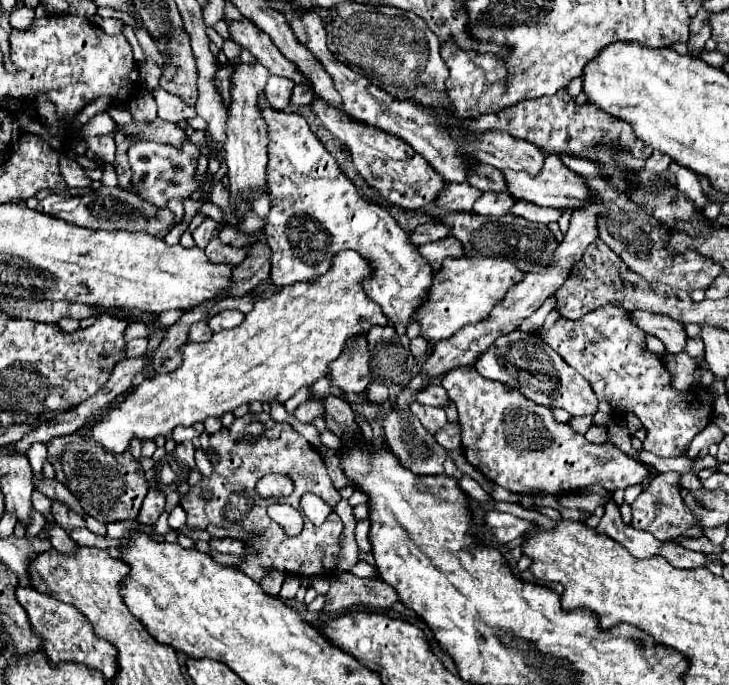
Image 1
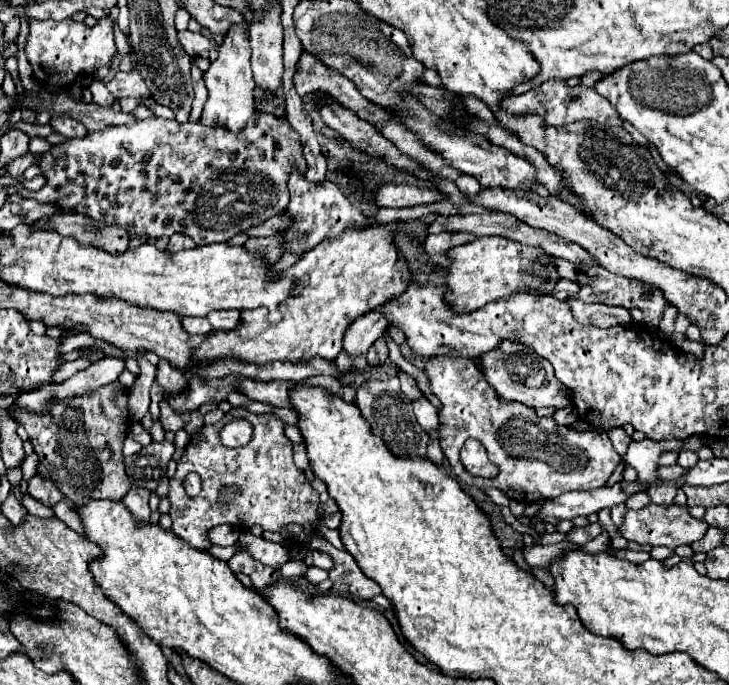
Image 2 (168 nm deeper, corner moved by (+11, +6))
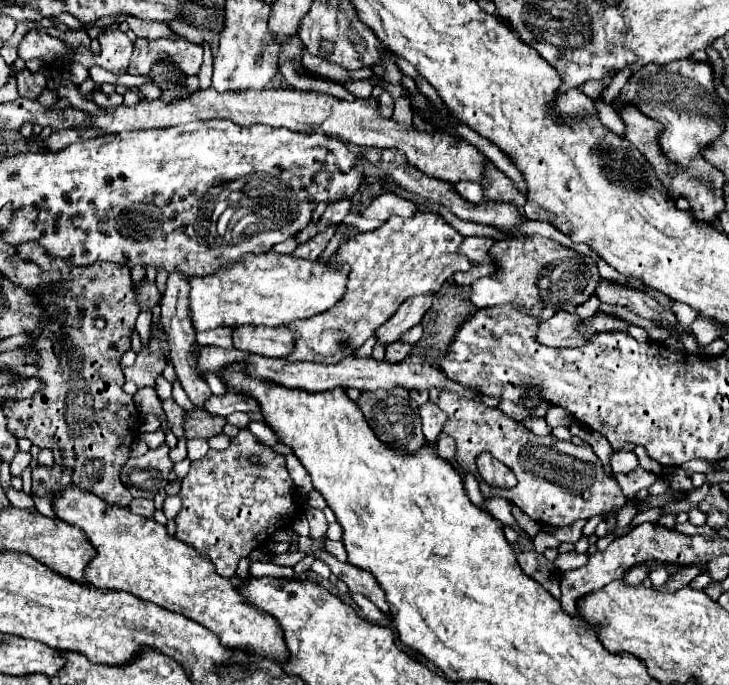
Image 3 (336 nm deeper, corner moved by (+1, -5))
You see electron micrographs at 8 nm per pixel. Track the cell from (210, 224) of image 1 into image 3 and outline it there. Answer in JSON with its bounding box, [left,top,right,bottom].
[160,271,212,407]

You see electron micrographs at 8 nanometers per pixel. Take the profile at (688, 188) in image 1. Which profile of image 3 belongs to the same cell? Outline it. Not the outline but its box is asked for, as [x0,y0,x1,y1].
[598,99,626,135]

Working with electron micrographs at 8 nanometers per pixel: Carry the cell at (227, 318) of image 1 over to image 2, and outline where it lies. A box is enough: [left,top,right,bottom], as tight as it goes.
[208,310,240,330]

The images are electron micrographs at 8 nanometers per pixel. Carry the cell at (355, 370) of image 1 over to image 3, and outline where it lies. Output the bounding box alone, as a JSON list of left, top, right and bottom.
[374,297,432,347]

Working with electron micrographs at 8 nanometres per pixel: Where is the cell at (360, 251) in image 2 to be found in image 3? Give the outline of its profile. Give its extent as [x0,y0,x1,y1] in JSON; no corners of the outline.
[284,211,470,363]

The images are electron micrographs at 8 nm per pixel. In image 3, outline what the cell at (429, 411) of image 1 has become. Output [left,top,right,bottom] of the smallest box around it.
[420,403,446,443]

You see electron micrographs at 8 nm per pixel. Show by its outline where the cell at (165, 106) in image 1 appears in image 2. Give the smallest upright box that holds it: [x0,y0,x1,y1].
[106,72,150,98]

